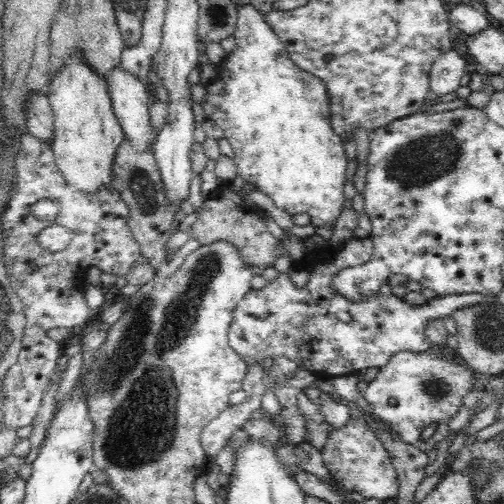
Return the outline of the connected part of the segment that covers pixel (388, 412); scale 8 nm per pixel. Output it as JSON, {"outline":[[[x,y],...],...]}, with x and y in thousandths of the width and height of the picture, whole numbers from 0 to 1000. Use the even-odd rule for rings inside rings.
{"outline":[[[861,690],[849,698],[786,698],[782,706],[752,736],[746,748],[734,756],[716,780],[722,792],[738,806],[744,827],[770,839],[770,849],[810,881],[857,901],[867,881],[887,863],[889,841],[913,806],[919,804],[917,788],[929,778],[942,778],[938,734],[929,736],[921,726],[893,712],[887,698]],[[867,837],[867,851],[847,873],[837,873],[837,853]]]}

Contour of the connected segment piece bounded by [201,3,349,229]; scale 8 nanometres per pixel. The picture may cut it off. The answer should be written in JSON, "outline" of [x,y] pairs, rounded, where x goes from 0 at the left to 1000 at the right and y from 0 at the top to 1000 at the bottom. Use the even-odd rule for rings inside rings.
{"outline":[[[496,6],[476,10],[470,26],[464,99],[433,127],[429,157],[407,171],[411,187],[399,206],[407,230],[444,258],[446,278],[462,294],[470,347],[486,363],[504,365],[512,379],[544,399],[548,411],[579,431],[611,423],[627,454],[651,448],[675,429],[688,401],[683,369],[692,319],[679,274],[659,258],[647,169],[575,119],[560,81],[526,40],[526,26],[512,24]]]}

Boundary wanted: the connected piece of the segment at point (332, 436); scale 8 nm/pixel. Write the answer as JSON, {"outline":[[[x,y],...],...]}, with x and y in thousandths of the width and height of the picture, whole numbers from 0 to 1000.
{"outline":[[[706,806],[698,808],[696,827],[683,845],[661,849],[651,859],[637,903],[657,944],[681,968],[710,976],[722,988],[764,990],[788,984],[792,952],[774,903]]]}

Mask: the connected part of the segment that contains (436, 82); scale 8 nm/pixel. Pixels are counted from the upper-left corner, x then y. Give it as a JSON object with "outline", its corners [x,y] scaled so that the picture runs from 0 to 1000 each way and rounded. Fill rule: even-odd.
{"outline":[[[897,97],[873,107],[857,129],[851,165],[855,179],[867,187],[869,196],[893,183],[905,183],[915,171],[913,155],[929,147],[925,119],[905,99]]]}

